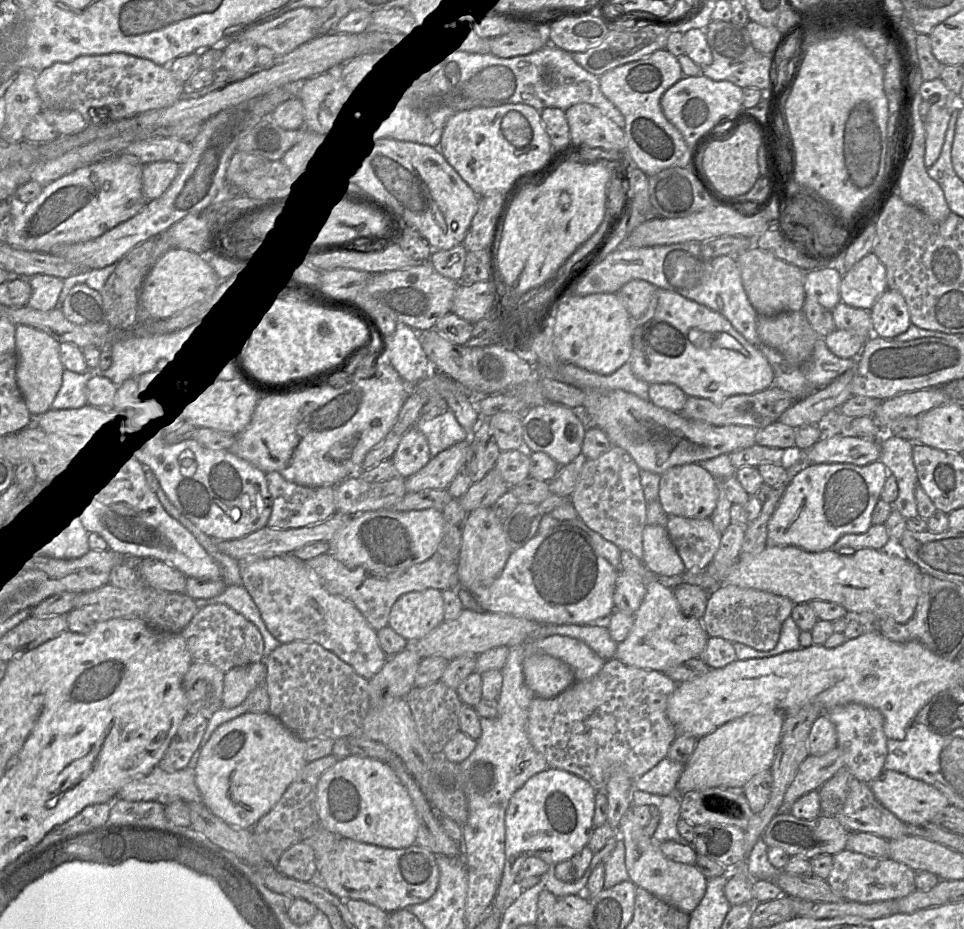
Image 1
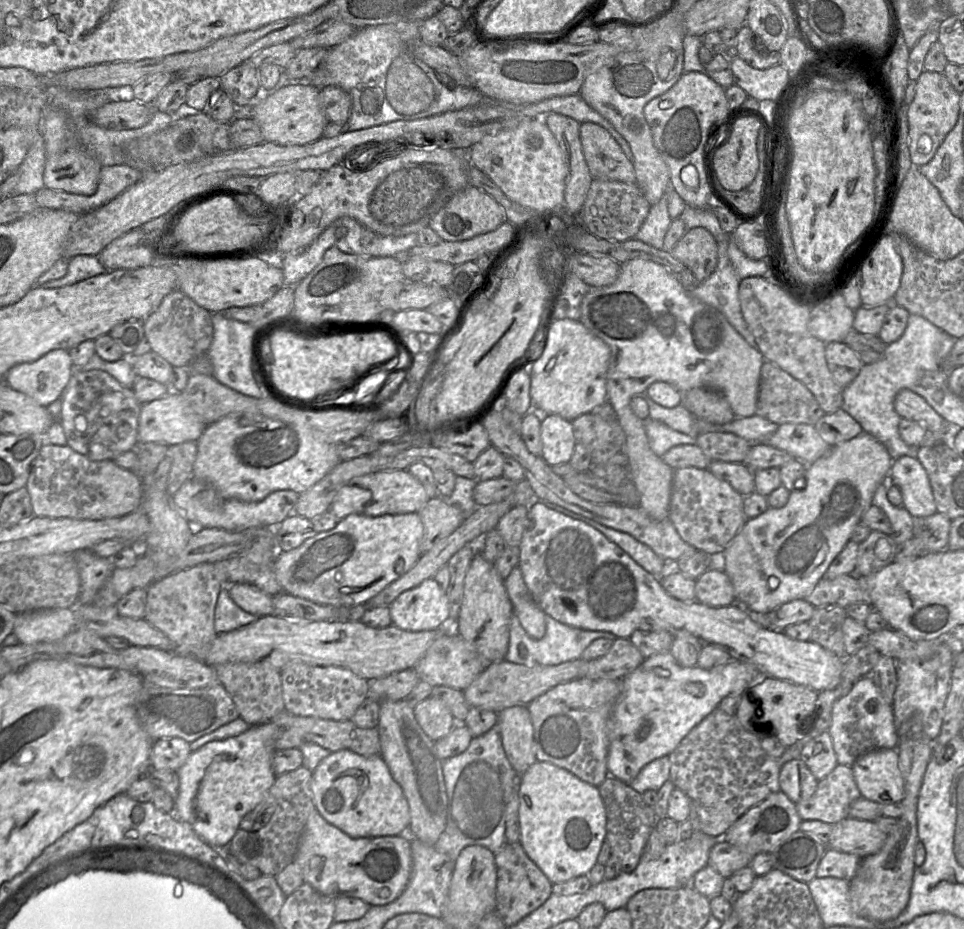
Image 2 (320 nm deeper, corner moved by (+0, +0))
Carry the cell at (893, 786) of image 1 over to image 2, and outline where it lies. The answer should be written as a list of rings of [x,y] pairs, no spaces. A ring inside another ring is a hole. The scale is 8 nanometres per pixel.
[[[876,749],[859,756],[851,765],[854,780],[862,797],[880,805],[900,803],[904,796],[904,781],[899,769],[896,749]]]

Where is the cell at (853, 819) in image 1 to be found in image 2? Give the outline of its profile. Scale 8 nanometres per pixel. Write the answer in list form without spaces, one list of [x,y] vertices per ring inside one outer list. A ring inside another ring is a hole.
[[[838,764],[820,780],[814,794],[796,804],[802,820],[820,820],[835,824],[849,817],[850,804],[861,797],[851,766]]]

